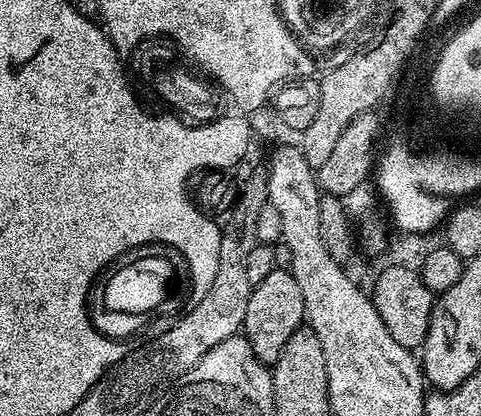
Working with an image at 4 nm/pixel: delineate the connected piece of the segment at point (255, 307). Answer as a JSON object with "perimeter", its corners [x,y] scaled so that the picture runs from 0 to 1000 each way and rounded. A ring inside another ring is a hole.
{"perimeter":[[[570,644],[545,678],[526,685],[518,707],[518,736],[509,736],[509,774],[501,798],[511,808],[518,832],[526,832],[526,851],[534,851],[534,861],[547,875],[570,880],[599,808],[613,796],[617,784],[628,781],[632,769],[630,719],[626,695],[617,690],[617,668],[609,668],[603,649]]]}

